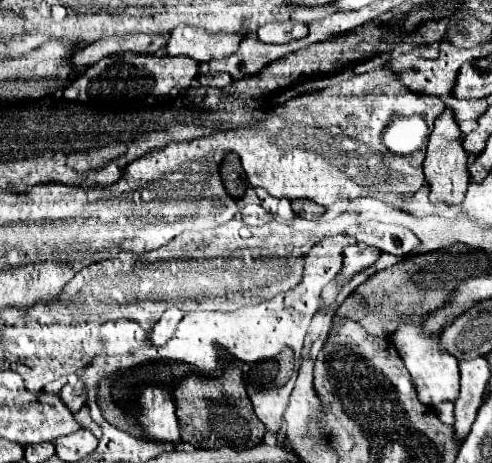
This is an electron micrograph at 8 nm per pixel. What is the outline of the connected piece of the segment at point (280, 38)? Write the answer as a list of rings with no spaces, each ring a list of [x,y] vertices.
[[[268,23],[258,29],[258,37],[264,43],[290,43],[290,41],[306,37],[306,35],[308,35],[308,27],[302,23],[296,23],[296,25]]]

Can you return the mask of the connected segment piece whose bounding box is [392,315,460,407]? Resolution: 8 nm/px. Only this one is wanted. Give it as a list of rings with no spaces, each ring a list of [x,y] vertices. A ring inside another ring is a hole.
[[[416,315],[410,319],[402,317],[396,333],[392,335],[392,343],[396,341],[394,345],[414,379],[418,399],[424,401],[424,405],[428,405],[428,407],[436,407],[442,401],[456,401],[458,391],[460,391],[458,361],[456,361],[456,357],[440,351],[440,333],[436,333],[432,337],[424,337],[420,333],[420,325],[424,325],[424,317],[416,317]]]

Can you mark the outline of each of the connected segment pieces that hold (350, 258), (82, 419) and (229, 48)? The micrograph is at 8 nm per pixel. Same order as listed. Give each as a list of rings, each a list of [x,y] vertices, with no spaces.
[[[350,245],[344,251],[342,277],[354,277],[358,271],[372,267],[378,261],[378,249],[370,245]]]
[[[82,407],[74,417],[76,417],[76,421],[78,421],[82,427],[90,429],[96,437],[102,437],[102,429],[100,429],[100,425],[96,425],[96,423],[94,423],[94,419],[90,417],[90,411],[88,411],[86,407]]]
[[[180,25],[170,33],[170,43],[166,45],[166,53],[170,55],[186,55],[200,63],[222,59],[238,51],[244,31],[240,33],[208,33],[200,27]]]

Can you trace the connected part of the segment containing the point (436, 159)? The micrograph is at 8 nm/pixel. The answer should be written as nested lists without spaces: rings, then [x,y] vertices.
[[[444,109],[444,113],[436,119],[432,137],[428,141],[428,155],[424,161],[426,183],[430,185],[430,201],[432,203],[448,203],[458,205],[464,201],[468,189],[468,155],[460,149],[460,127],[456,125],[452,111]]]

